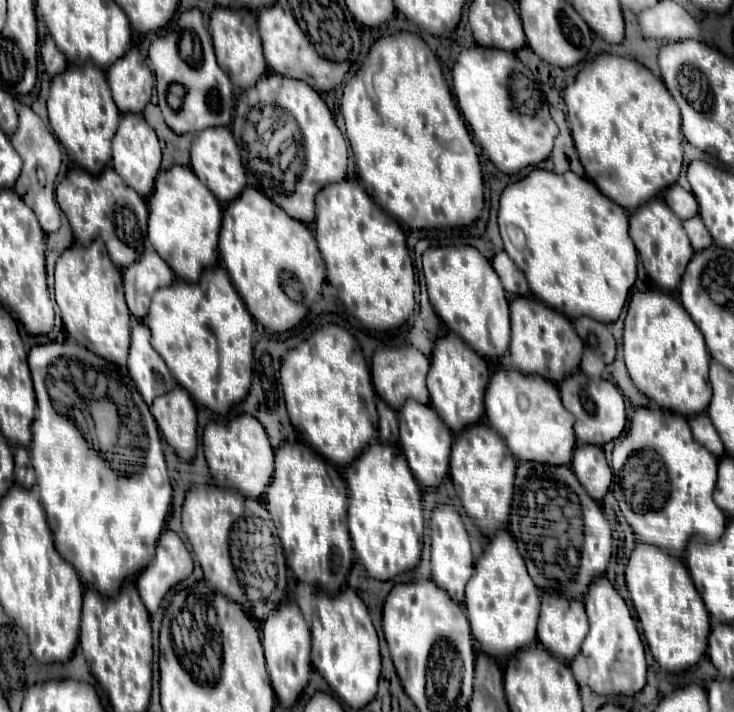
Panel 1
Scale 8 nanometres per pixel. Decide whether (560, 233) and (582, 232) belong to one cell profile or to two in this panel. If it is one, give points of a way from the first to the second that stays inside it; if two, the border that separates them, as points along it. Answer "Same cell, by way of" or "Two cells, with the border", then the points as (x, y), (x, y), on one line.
Same cell, by way of (580, 223)

